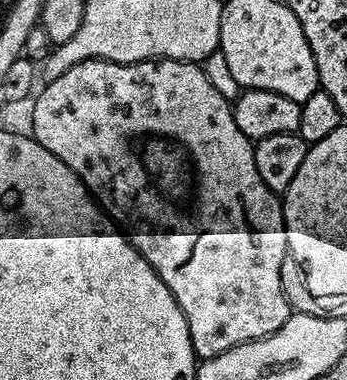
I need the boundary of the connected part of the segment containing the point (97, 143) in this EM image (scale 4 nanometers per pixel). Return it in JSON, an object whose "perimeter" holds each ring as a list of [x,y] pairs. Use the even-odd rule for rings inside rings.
{"perimeter":[[[156,59],[154,61],[138,61],[137,63],[129,63],[122,65],[121,63],[113,63],[112,61],[82,61],[73,67],[69,67],[69,71],[65,71],[65,75],[57,75],[57,79],[46,82],[42,87],[43,90],[38,90],[35,97],[36,106],[33,108],[33,127],[31,136],[34,137],[37,143],[41,143],[41,147],[45,147],[53,155],[57,155],[57,159],[61,159],[66,163],[78,177],[83,180],[85,188],[91,192],[91,196],[95,198],[100,209],[115,222],[116,226],[125,234],[131,246],[138,251],[148,263],[157,271],[157,275],[165,283],[165,287],[169,287],[169,291],[173,295],[173,299],[177,299],[177,303],[181,307],[181,311],[185,315],[185,319],[189,323],[189,335],[193,343],[193,351],[196,358],[206,359],[208,357],[216,357],[225,351],[229,351],[238,345],[244,345],[250,341],[256,341],[262,337],[273,335],[273,331],[277,331],[290,319],[293,312],[291,305],[286,301],[286,293],[282,290],[281,283],[281,267],[282,261],[289,257],[287,248],[287,224],[283,222],[283,202],[269,187],[265,187],[265,183],[261,183],[261,175],[257,175],[257,163],[253,159],[253,151],[255,146],[250,137],[247,137],[241,127],[237,127],[237,123],[233,119],[233,105],[230,100],[226,101],[223,98],[223,93],[207,78],[207,73],[203,70],[202,64],[194,61],[165,61]]]}

